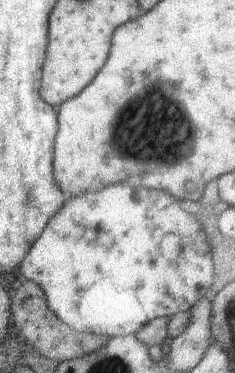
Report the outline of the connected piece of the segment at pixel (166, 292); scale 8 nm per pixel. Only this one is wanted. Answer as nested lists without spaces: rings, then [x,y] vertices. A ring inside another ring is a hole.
[[[127,184],[107,186],[77,198],[67,197],[63,208],[47,222],[23,258],[16,278],[40,284],[47,305],[69,328],[109,338],[134,335],[150,320],[169,319],[174,314],[190,311],[199,300],[212,294],[217,283],[211,250],[199,222],[167,192],[129,188]]]

